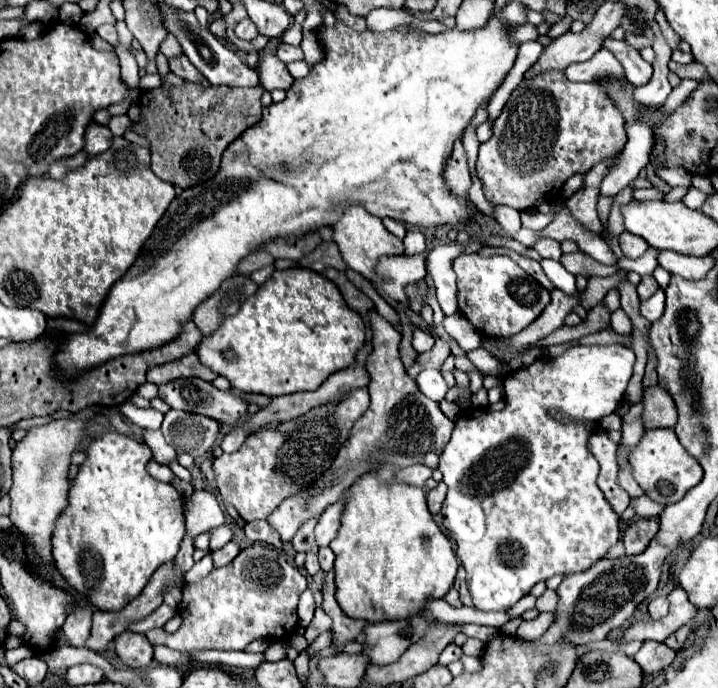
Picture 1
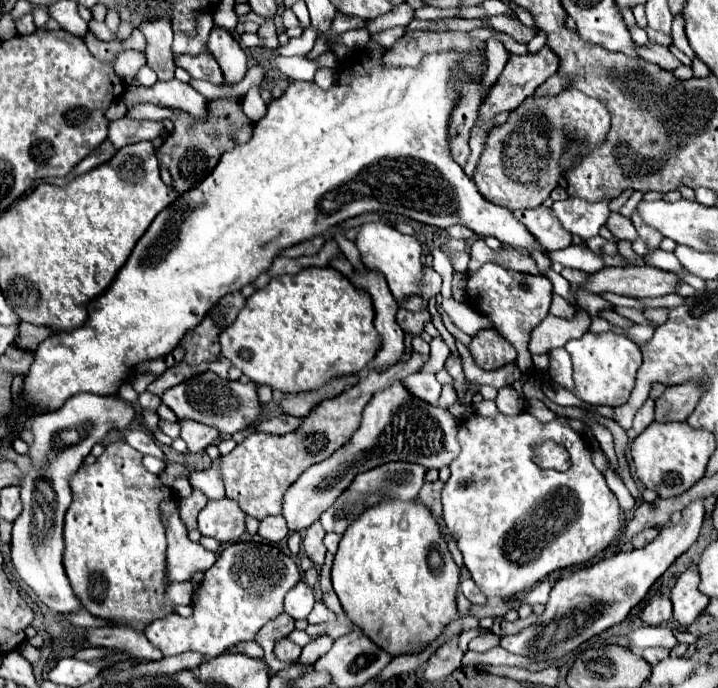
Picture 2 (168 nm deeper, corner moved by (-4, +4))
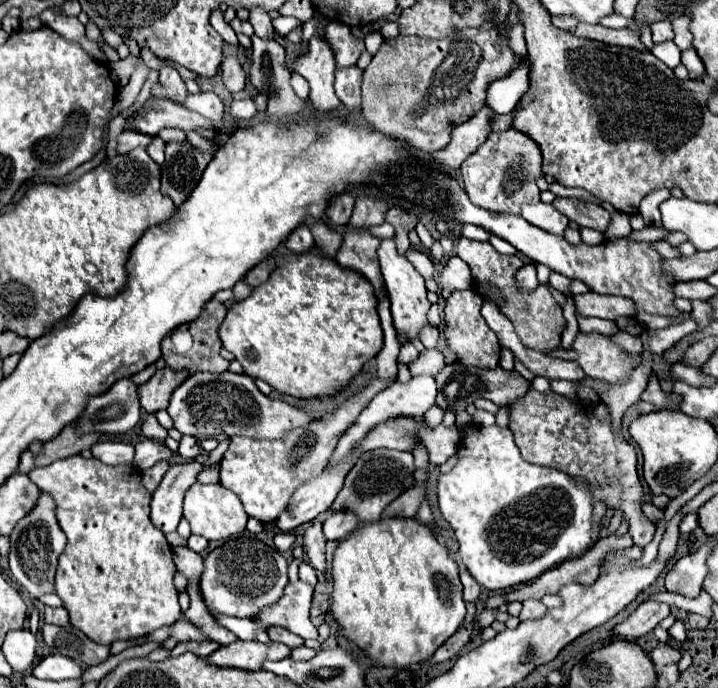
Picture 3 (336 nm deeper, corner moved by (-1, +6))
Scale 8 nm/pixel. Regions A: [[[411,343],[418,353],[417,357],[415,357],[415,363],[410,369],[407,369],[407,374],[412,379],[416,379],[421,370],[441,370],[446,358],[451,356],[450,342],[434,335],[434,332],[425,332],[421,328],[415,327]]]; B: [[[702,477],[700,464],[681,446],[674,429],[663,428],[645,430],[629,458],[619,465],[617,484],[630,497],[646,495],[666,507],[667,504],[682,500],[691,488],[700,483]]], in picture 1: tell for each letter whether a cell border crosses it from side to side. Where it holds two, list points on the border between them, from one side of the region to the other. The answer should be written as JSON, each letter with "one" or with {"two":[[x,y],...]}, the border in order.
{"A":{"two":[[434,335],[433,346],[418,354]]},"B":{"two":[[628,458],[632,477],[644,494]]}}

